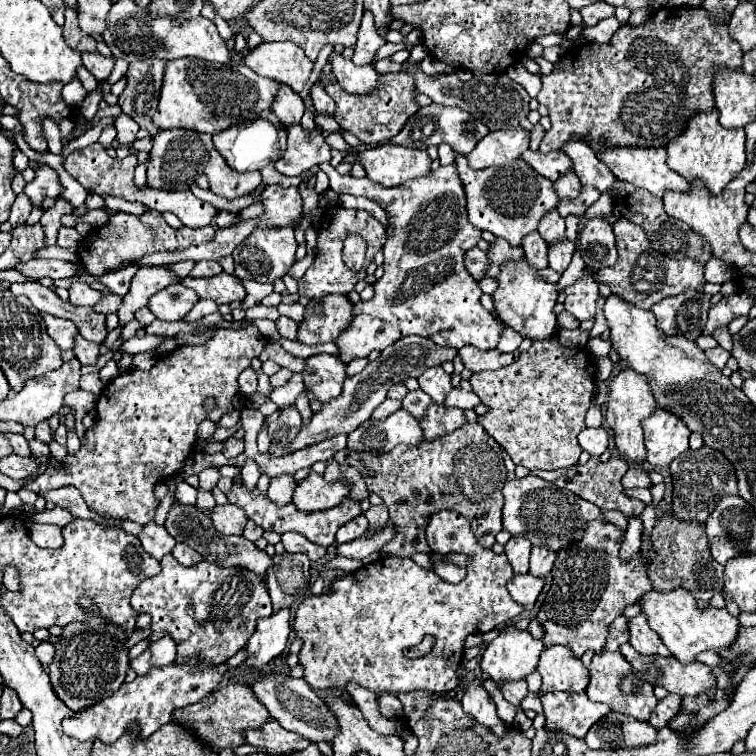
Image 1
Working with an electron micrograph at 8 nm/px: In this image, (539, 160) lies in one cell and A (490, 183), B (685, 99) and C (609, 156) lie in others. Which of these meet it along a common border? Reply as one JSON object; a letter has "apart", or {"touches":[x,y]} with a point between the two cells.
{"A":{"touches":[535,170]},"B":{"touches":[550,151]},"C":"apart"}

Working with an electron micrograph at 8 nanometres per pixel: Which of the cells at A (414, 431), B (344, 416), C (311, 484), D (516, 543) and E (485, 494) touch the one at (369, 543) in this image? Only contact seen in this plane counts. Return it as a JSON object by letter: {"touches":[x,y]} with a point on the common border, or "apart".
{"A":"apart","B":"apart","C":"apart","D":"apart","E":{"touches":[390,539]}}

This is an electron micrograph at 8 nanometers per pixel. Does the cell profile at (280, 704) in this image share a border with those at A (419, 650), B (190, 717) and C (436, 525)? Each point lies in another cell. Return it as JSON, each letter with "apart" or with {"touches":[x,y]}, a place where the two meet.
{"A":"apart","B":{"touches":[260,701]},"C":{"touches":[307,684]}}

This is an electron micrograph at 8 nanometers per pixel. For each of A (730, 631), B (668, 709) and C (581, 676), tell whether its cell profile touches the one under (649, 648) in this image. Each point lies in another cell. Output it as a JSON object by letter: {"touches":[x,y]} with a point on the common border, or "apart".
{"A":{"touches":[656,632]},"B":"apart","C":"apart"}

